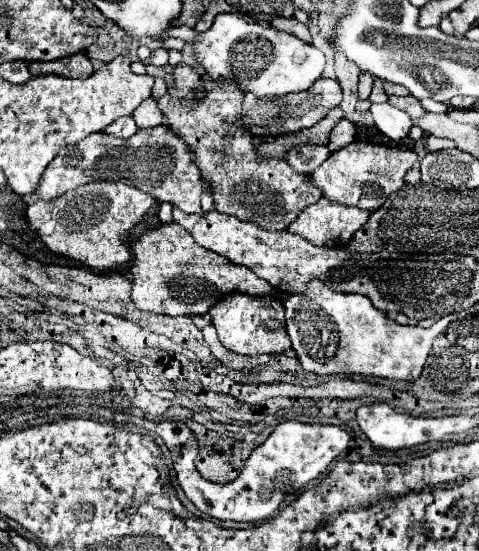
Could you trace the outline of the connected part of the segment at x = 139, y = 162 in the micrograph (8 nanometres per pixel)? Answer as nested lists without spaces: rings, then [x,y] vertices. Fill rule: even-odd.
[[[160,124],[150,130],[138,130],[128,140],[114,138],[104,132],[96,132],[80,140],[80,144],[76,146],[62,148],[56,160],[52,160],[52,164],[44,170],[44,178],[40,180],[36,194],[38,198],[50,200],[76,186],[98,180],[124,182],[128,186],[134,186],[150,194],[156,200],[170,202],[188,214],[204,214],[200,206],[200,196],[204,192],[202,176],[200,176],[200,168],[196,168],[194,152],[166,124]]]

